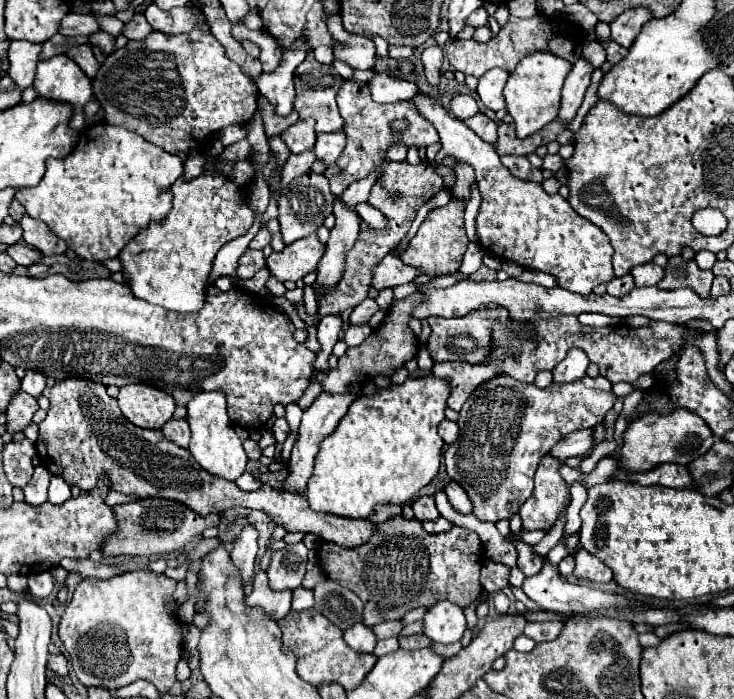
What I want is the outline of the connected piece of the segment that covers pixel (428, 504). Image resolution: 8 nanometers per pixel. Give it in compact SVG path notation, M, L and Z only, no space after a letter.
M420 497L412 503L412 509L414 509L414 517L418 521L432 521L432 519L438 519L440 513L436 509L436 503L434 503L434 497Z

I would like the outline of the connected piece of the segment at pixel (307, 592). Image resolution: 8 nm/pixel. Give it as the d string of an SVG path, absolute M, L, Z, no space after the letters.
M294 589L294 597L292 597L292 611L302 611L302 609L310 609L314 605L314 597L312 597L312 589Z

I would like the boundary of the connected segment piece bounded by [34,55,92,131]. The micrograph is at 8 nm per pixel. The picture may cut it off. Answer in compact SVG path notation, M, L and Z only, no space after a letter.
M56 55L48 61L40 61L36 69L34 89L38 97L58 103L68 103L72 107L70 127L82 131L86 127L84 105L92 97L92 83L84 71L66 55Z

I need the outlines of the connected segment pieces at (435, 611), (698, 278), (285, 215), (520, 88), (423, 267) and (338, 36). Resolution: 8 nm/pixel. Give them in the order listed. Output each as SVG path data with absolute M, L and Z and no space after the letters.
M450 601L436 603L424 615L424 633L434 643L460 641L464 631L466 631L464 609L454 605L454 603L450 603Z
M680 255L670 257L664 271L666 271L664 279L658 283L660 289L674 291L674 289L680 289L680 287L690 287L702 299L706 299L710 295L710 285L714 281L714 275L710 271L698 269L694 259L692 261L686 261Z
M312 171L304 173L302 177L292 179L292 183L288 183L282 189L278 207L280 207L280 215L278 215L280 231L282 231L282 239L286 245L290 245L302 237L314 235L318 231L318 227L324 225L324 219L328 215L332 215L332 209L334 209L334 195L330 193L328 179L324 175L318 175Z
M534 53L524 57L518 67L510 73L506 87L504 87L504 97L506 97L506 107L508 113L514 119L514 127L516 127L516 135L520 139L540 131L544 125L548 125L550 121L556 119L558 109L560 109L560 91L564 85L564 79L568 75L568 71L572 69L572 63L568 63L566 59L560 59L552 53Z
M452 199L448 205L428 213L424 223L420 225L420 231L410 239L408 249L402 255L402 261L410 267L416 267L420 275L442 277L448 273L456 273L460 269L466 245L468 237L464 231L464 203Z
M340 11L330 15L326 25L330 35L332 35L332 39L336 41L336 45L332 45L334 59L340 59L340 61L348 63L350 67L362 69L362 71L374 67L374 57L376 57L374 43L368 37L360 37L360 35L348 33L342 27Z

